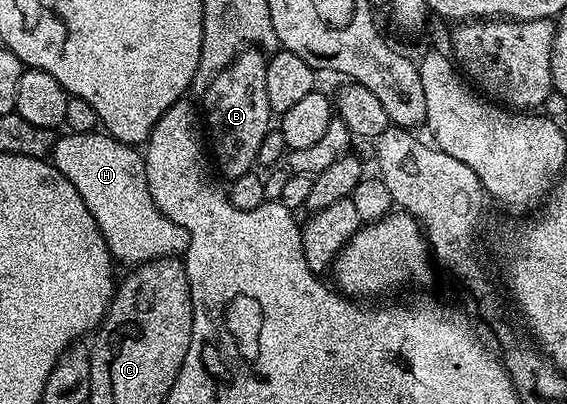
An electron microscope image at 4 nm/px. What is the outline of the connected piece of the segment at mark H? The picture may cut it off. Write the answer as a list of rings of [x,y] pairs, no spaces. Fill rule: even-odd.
[[[96,130],[94,132],[67,132],[55,140],[50,152],[50,160],[55,168],[74,184],[82,197],[82,203],[94,215],[98,223],[98,231],[102,231],[102,239],[106,239],[106,247],[113,258],[127,267],[147,265],[154,261],[162,261],[166,257],[179,258],[188,249],[188,232],[178,223],[166,219],[162,211],[154,203],[150,195],[149,184],[146,183],[146,167],[143,154],[135,147],[122,144],[108,133]]]

